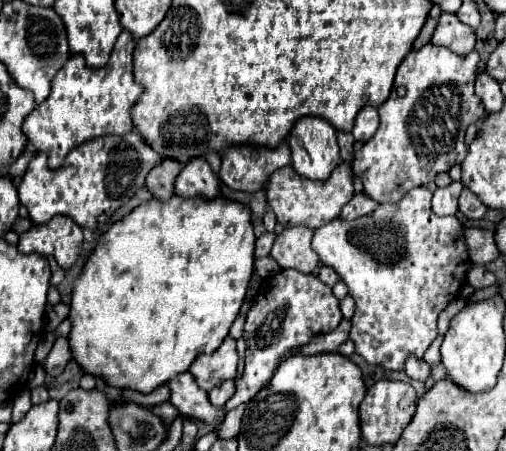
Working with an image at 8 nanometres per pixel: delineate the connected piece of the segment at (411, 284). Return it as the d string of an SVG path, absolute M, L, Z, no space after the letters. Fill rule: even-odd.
M423 187L411 189L397 205L379 205L371 215L353 221L333 219L315 229L313 251L323 265L337 271L339 279L347 283L349 295L353 295L357 311L351 319L349 337L355 341L355 353L367 363L383 369L401 371L405 357L423 357L437 333L437 317L457 297L465 285L465 273L469 271L469 257L465 249L463 229L457 217L439 217L431 209L431 193Z

